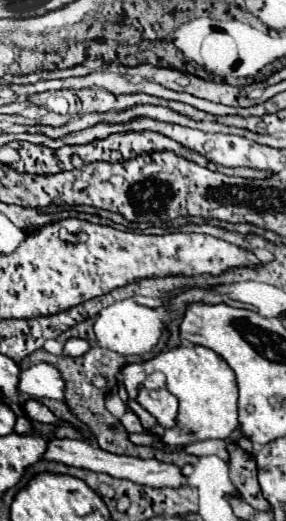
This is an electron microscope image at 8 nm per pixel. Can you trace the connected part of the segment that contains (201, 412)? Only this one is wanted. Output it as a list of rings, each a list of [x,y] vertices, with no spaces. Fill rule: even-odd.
[[[178,346],[174,350],[160,352],[156,358],[132,364],[122,370],[122,382],[142,382],[146,374],[162,372],[166,376],[166,388],[178,398],[178,424],[172,430],[166,430],[162,442],[168,446],[182,446],[208,438],[226,440],[238,426],[238,388],[232,368],[210,348],[204,346]]]

